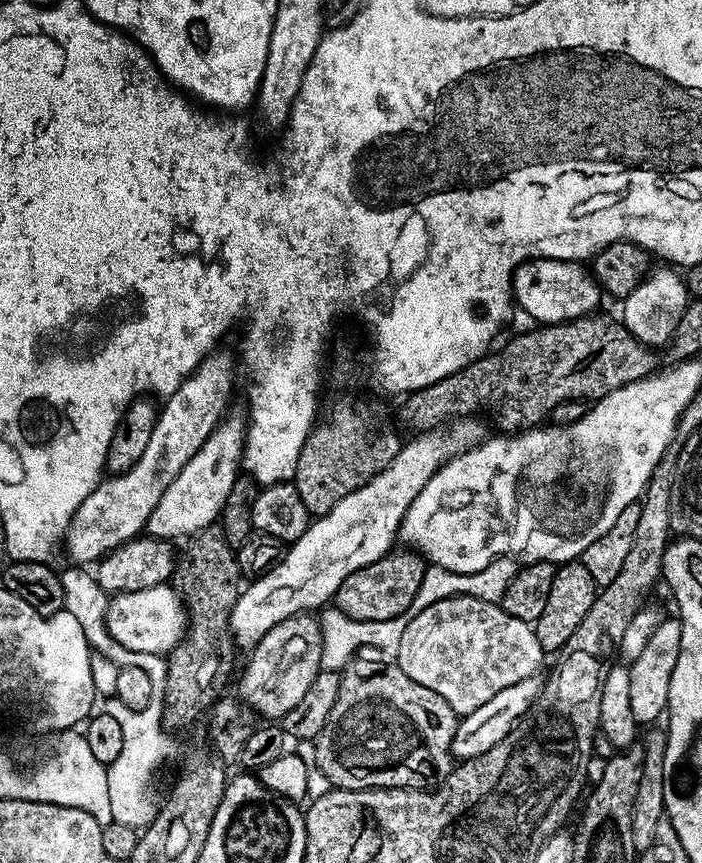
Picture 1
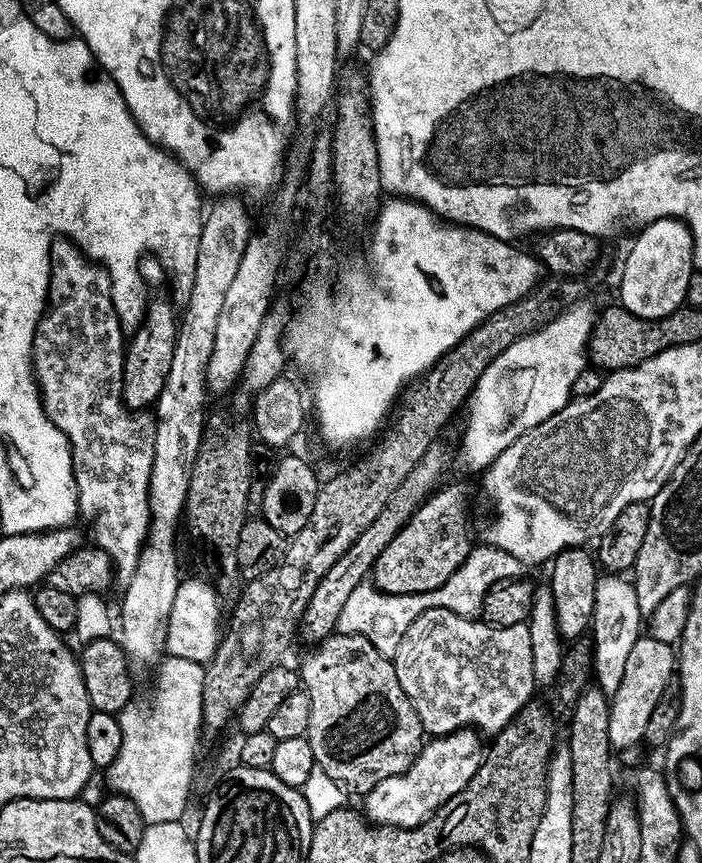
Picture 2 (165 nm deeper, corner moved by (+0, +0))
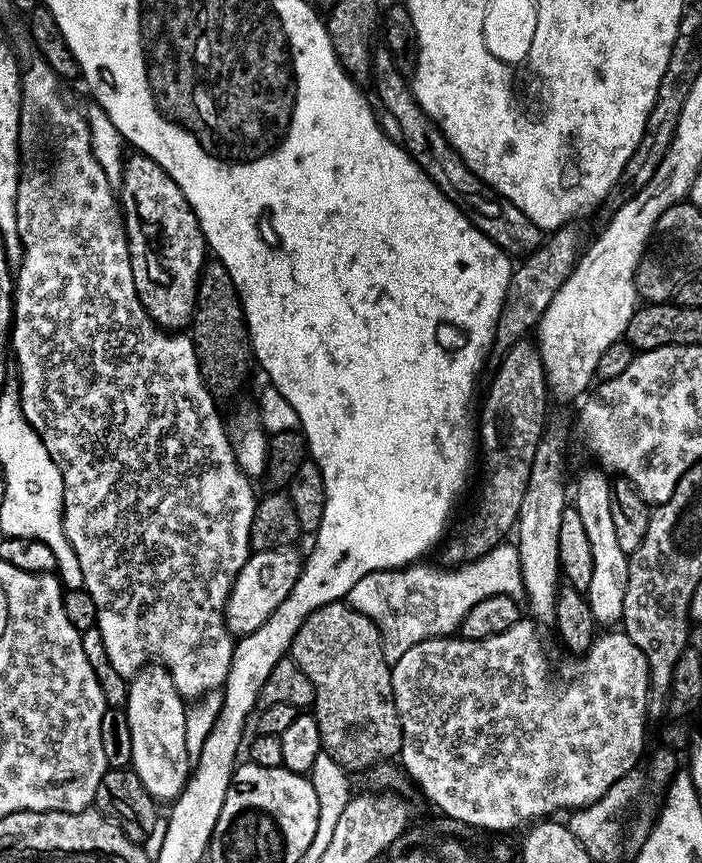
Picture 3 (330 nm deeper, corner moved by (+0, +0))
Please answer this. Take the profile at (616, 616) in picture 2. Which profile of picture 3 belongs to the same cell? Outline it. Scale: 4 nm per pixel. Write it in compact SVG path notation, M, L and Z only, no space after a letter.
M591 466L591 467L592 468L586 469L579 476L576 482L576 500L574 500L574 506L578 510L578 514L581 515L581 521L584 523L586 534L587 536L589 536L589 543L593 551L593 577L590 578L590 586L588 587L587 593L586 593L587 601L593 612L595 622L602 626L603 624L608 624L604 626L610 626L610 625L613 625L613 624L610 624L612 622L617 623L618 621L621 621L622 605L625 602L626 586L629 584L629 564L628 564L629 555L622 550L621 546L618 543L618 538L615 537L614 518L611 517L611 509L610 509L610 498L612 497L611 479L609 478L609 475L602 468L598 466Z

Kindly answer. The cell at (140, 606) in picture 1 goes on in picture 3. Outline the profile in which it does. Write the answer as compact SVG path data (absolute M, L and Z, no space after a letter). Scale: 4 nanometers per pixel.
M299 547L291 548L265 548L256 550L249 555L236 576L234 586L228 595L228 603L224 605L224 622L228 631L233 634L243 634L258 630L282 602L286 602L286 594L294 590L294 582L298 582L304 570L305 557L300 556Z

